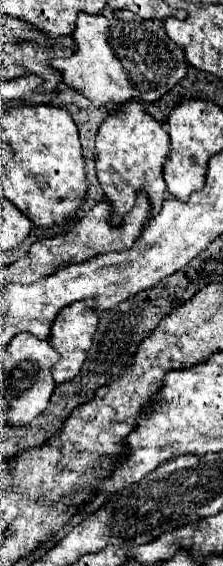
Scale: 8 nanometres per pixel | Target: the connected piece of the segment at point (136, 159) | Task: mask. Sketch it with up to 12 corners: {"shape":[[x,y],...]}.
{"shape":[[138,102],[96,134],[96,174],[120,226],[142,192],[164,202],[170,138]]}

